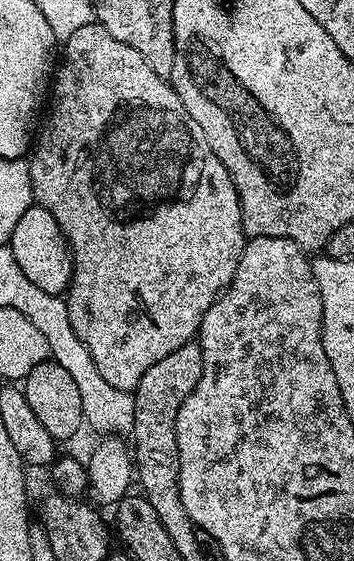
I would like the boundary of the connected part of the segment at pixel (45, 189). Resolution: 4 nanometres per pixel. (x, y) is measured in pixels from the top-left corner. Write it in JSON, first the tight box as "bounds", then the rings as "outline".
{"bounds":[28,23,247,391],"outline":[[[94,23],[87,27],[79,27],[79,31],[75,31],[75,35],[71,35],[71,39],[67,39],[63,43],[63,53],[64,49],[65,58],[62,61],[60,58],[55,69],[55,80],[51,85],[53,114],[46,119],[45,126],[42,129],[40,126],[39,136],[32,146],[31,156],[28,158],[33,200],[47,211],[51,211],[51,215],[55,215],[55,223],[59,223],[61,234],[65,236],[68,247],[73,253],[73,278],[69,284],[65,302],[67,303],[67,315],[71,315],[71,327],[75,327],[75,335],[79,335],[79,339],[85,342],[86,347],[91,351],[91,359],[95,359],[95,367],[99,367],[99,375],[103,375],[103,379],[107,379],[107,383],[111,383],[111,387],[133,391],[136,390],[139,379],[143,379],[143,375],[147,375],[147,370],[155,367],[155,363],[159,363],[159,359],[167,359],[167,355],[171,355],[171,351],[190,344],[198,336],[203,315],[217,302],[218,297],[231,283],[231,279],[239,267],[239,259],[243,255],[247,240],[245,229],[241,225],[241,204],[239,203],[239,195],[233,186],[231,175],[227,175],[227,167],[223,167],[223,163],[219,163],[215,151],[211,151],[211,143],[207,143],[207,138],[203,136],[199,123],[195,123],[195,119],[191,119],[191,115],[187,115],[185,104],[179,99],[177,92],[173,90],[172,84],[166,78],[155,75],[155,71],[151,71],[147,59],[143,59],[143,55],[139,55],[139,51],[135,51],[135,47],[127,47],[127,43],[119,43],[119,39],[115,39],[115,35],[111,35],[111,31],[107,31],[99,23]]]}

